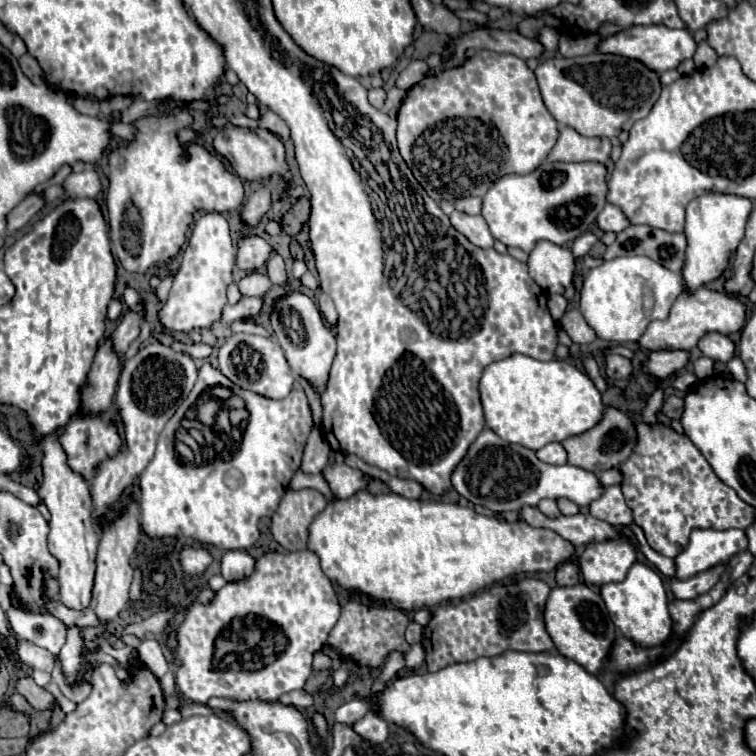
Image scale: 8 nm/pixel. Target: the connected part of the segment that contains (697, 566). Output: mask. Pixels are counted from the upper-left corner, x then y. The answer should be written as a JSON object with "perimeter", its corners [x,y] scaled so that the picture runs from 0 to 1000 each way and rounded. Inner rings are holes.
{"perimeter":[[[917,701],[911,722],[893,738],[896,765],[917,765],[946,749],[964,746],[967,735],[988,728],[983,701]]]}

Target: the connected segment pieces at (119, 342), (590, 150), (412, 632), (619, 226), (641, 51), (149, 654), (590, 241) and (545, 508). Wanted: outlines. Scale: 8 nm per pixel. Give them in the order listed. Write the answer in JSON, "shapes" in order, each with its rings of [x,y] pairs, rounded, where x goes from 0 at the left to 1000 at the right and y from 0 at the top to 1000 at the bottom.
{"shapes":[[[[168,413],[163,418],[163,423],[147,439],[149,466],[165,468],[168,460],[171,460],[171,455],[184,444],[184,431],[187,431],[187,421],[181,415],[176,415],[176,413]]],[[[745,169],[739,185],[726,201],[726,214],[792,214],[800,217],[808,206],[808,188],[803,183],[776,183],[758,169]]],[[[541,823],[538,836],[536,836],[536,847],[538,847],[541,852],[557,849],[557,839],[560,839],[560,831],[557,831],[552,823]]],[[[803,270],[795,278],[795,283],[790,286],[790,296],[798,307],[813,307],[813,310],[819,310],[819,307],[824,307],[827,302],[835,299],[832,288],[821,280],[821,275],[816,275],[811,270]]],[[[835,34],[813,48],[800,50],[792,58],[792,69],[811,69],[819,74],[848,79],[856,90],[864,90],[872,98],[877,98],[880,93],[896,90],[909,77],[917,77],[919,66],[922,66],[922,56],[911,40],[906,40],[906,37],[888,40],[880,34]]],[[[208,847],[189,848],[185,852],[187,865],[184,873],[187,878],[208,897],[218,894],[222,888],[224,877],[216,865],[216,854]]],[[[776,307],[776,310],[766,312],[766,315],[758,320],[758,325],[755,325],[758,339],[761,339],[761,341],[771,341],[787,320],[790,320],[790,312],[787,312],[787,310],[782,310],[782,307]]],[[[718,660],[712,667],[713,675],[726,685],[737,685],[741,677],[733,661]]]]}

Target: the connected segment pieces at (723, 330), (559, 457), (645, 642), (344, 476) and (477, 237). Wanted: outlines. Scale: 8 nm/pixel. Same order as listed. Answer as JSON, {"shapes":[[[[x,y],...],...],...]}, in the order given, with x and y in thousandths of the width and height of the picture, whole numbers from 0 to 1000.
{"shapes":[[[[927,381],[922,386],[903,386],[896,399],[890,402],[882,423],[864,426],[858,429],[856,439],[848,444],[845,455],[856,463],[864,460],[906,460],[906,463],[919,463],[922,452],[935,442],[935,439],[951,439],[959,444],[967,444],[978,439],[985,429],[985,402],[962,386],[948,386],[938,381]]],[[[739,585],[724,587],[721,593],[710,595],[710,603],[716,603],[716,608],[721,608],[724,614],[747,614],[750,611],[750,595]]],[[[840,743],[832,751],[829,765],[824,770],[795,775],[795,791],[803,802],[806,815],[808,815],[811,825],[816,828],[819,839],[832,844],[843,857],[858,860],[858,857],[869,857],[869,854],[877,854],[885,849],[885,844],[890,839],[885,788],[882,788],[874,762],[866,754],[861,754],[858,749]]],[[[446,598],[446,611],[440,616],[433,616],[427,622],[427,627],[446,659],[462,659],[478,648],[485,648],[485,643],[493,635],[483,624],[478,624],[472,619],[462,619],[454,611],[454,601],[448,601],[448,598]]],[[[599,280],[597,283],[597,296],[604,307],[610,307],[623,323],[634,328],[652,328],[655,315],[647,307],[644,294],[636,286],[620,286],[615,280]]]]}

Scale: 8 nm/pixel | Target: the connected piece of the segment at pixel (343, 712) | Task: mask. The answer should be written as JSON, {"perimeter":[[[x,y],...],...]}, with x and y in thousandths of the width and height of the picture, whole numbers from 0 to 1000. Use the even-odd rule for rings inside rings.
{"perimeter":[[[467,923],[464,929],[459,929],[451,937],[446,937],[443,950],[446,950],[446,955],[467,960],[478,947],[483,947],[483,942],[485,942],[485,929],[475,926],[475,923]]]}

